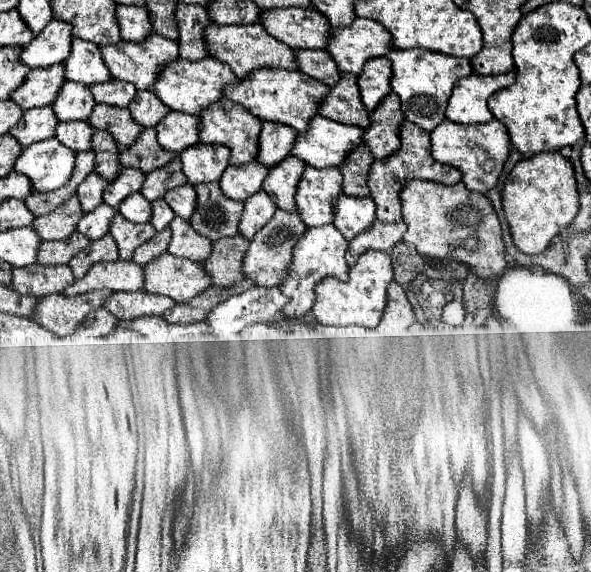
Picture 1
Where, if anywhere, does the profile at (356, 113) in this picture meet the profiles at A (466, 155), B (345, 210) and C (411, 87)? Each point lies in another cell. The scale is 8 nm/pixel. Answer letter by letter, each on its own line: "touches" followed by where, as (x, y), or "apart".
A: apart
B: apart
C: apart

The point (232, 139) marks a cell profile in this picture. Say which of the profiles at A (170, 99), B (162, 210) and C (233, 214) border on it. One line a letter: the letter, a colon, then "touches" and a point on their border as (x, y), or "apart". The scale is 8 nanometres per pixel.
A: touches (208, 105)
B: apart
C: apart

